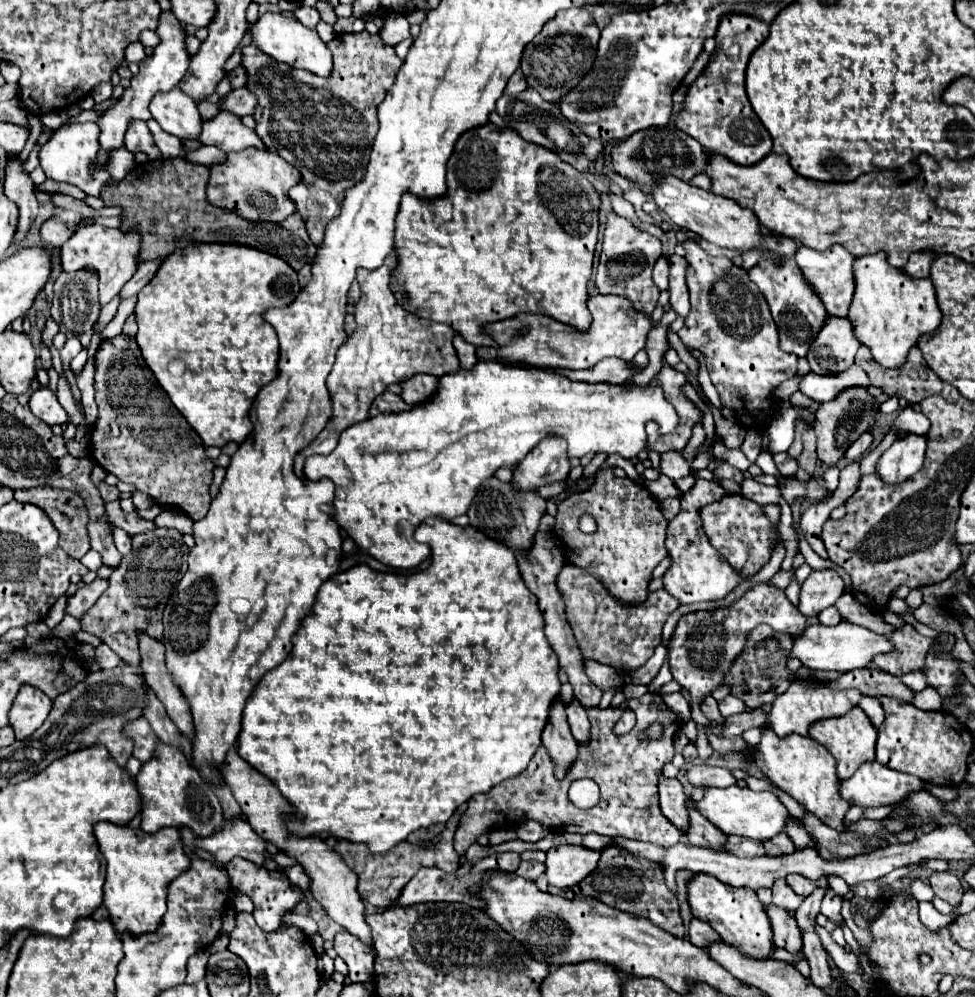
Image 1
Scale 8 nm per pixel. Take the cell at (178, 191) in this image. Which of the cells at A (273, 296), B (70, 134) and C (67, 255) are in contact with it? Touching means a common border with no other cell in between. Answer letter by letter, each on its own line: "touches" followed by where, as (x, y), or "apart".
A: touches (248, 245)
B: touches (102, 188)
C: touches (139, 241)

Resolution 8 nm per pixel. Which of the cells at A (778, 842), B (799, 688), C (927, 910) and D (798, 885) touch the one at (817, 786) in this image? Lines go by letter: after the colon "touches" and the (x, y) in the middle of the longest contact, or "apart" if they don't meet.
A: apart
B: touches (786, 734)
C: apart
D: apart

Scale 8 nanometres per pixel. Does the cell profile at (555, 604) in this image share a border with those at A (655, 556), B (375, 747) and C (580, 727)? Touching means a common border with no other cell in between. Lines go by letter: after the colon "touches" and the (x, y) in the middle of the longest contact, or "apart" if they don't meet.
A: touches (561, 544)
B: touches (539, 610)
C: touches (580, 701)

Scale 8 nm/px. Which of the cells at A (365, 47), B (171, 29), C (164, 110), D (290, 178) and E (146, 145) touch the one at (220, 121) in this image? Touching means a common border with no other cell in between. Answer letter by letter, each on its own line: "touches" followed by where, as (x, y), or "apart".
A: touches (260, 138)
B: apart
C: touches (200, 130)
D: touches (246, 147)
E: apart

